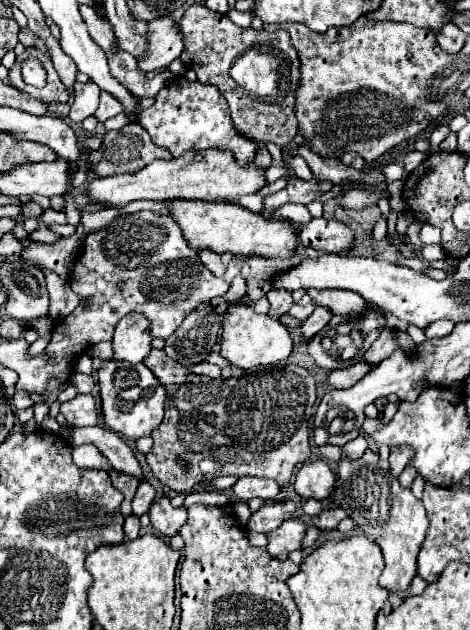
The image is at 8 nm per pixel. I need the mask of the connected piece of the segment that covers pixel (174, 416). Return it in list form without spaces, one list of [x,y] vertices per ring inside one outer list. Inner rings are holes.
[[[151,350],[143,358],[143,364],[159,378],[167,388],[165,400],[165,418],[151,432],[153,448],[147,454],[147,464],[153,470],[153,476],[167,484],[175,492],[191,490],[201,480],[215,476],[263,476],[275,480],[285,488],[297,470],[297,464],[303,464],[311,456],[309,448],[309,418],[313,414],[313,404],[317,398],[313,376],[295,362],[285,362],[271,370],[243,374],[239,378],[209,378],[197,376],[187,366],[171,360],[163,350]],[[183,458],[191,464],[189,472],[181,470],[175,460]]]

